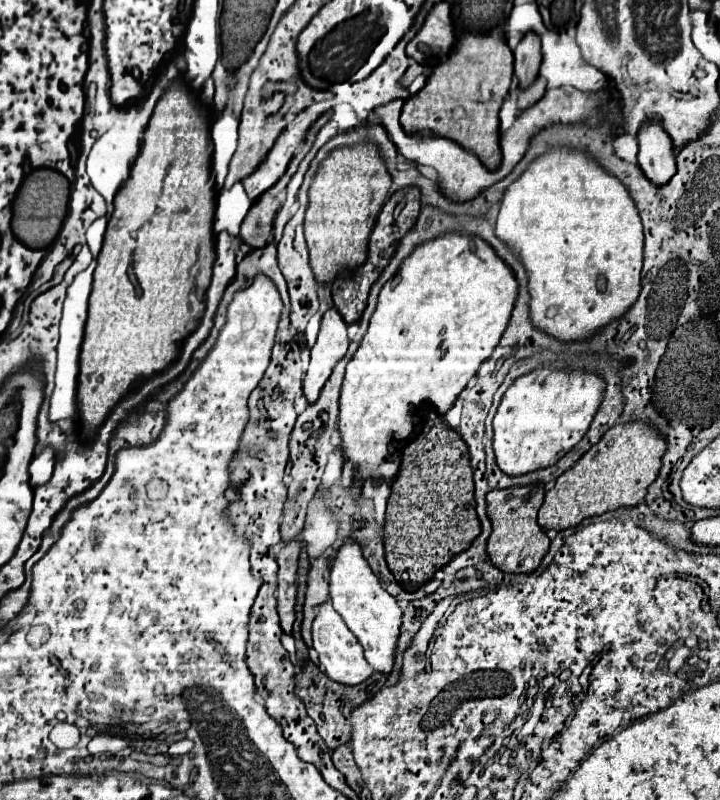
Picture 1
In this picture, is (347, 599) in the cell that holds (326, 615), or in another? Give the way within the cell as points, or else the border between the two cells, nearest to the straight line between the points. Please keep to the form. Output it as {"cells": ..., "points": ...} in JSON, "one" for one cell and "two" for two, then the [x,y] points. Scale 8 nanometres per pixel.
{"cells":"two","points":[[329,598],[332,601],[333,609],[339,613],[347,627],[349,627],[353,635],[363,646],[365,659],[374,671]]}

